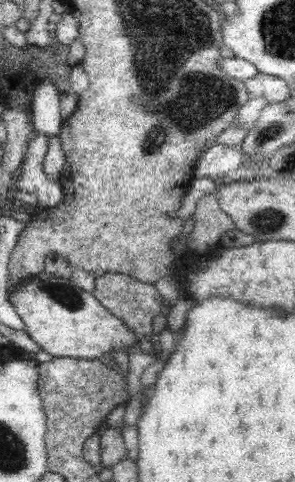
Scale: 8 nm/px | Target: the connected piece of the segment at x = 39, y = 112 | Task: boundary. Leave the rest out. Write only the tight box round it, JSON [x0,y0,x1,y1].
[32,78,62,136]

